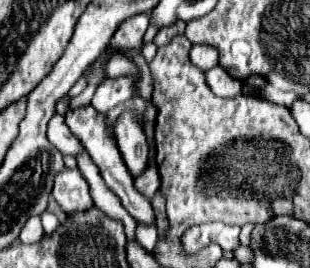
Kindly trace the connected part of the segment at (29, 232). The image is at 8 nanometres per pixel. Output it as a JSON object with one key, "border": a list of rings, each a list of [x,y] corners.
{"border":[[[33,216],[33,218],[29,218],[29,220],[25,222],[19,238],[21,238],[21,242],[25,242],[25,244],[35,244],[35,242],[39,242],[43,236],[45,236],[45,232],[43,232],[43,226],[41,226],[41,218],[39,218],[39,216]]]}

